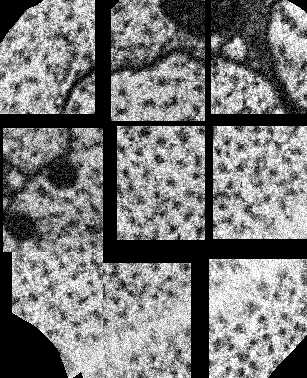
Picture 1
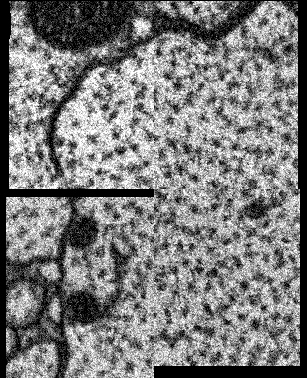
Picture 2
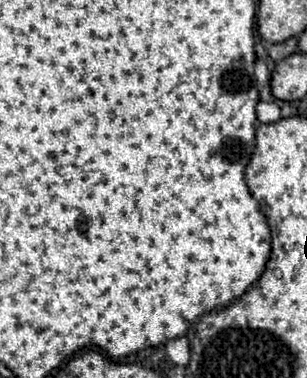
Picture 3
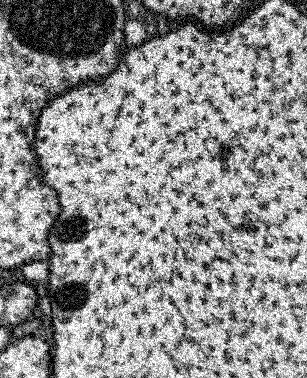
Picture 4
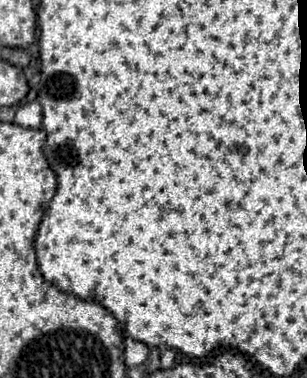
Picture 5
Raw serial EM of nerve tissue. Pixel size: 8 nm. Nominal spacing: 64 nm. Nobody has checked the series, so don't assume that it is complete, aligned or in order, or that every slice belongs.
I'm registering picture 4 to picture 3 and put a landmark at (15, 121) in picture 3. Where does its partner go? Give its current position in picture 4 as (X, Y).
(296, 267)

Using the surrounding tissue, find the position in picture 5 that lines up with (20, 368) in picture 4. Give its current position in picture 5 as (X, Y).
(5, 17)

